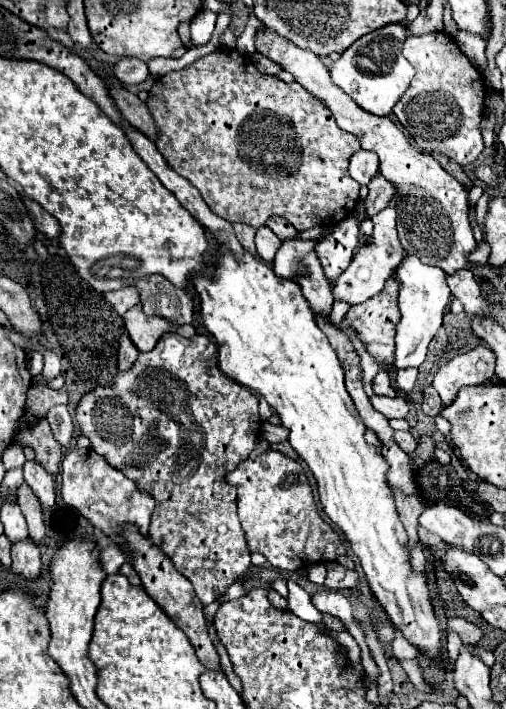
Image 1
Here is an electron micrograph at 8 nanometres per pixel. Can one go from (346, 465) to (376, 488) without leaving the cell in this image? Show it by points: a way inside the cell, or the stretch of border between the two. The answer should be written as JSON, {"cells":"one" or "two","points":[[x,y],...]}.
{"cells":"one","points":[[360,482]]}

